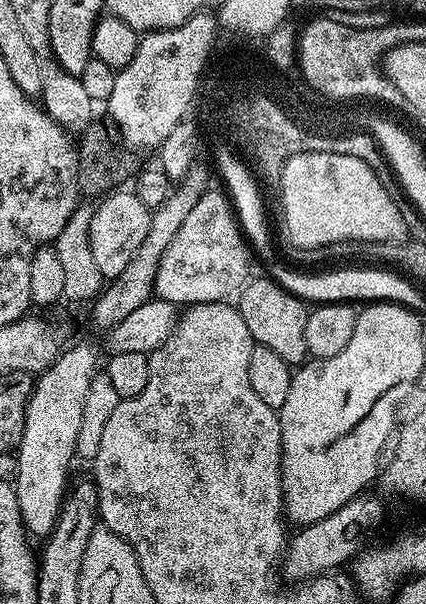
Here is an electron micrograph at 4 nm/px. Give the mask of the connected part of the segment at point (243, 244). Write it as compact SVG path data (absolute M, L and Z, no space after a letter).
M220 189L205 190L162 257L155 278L155 296L174 307L225 302L247 284L251 276L250 257L251 248L239 226L229 196Z

